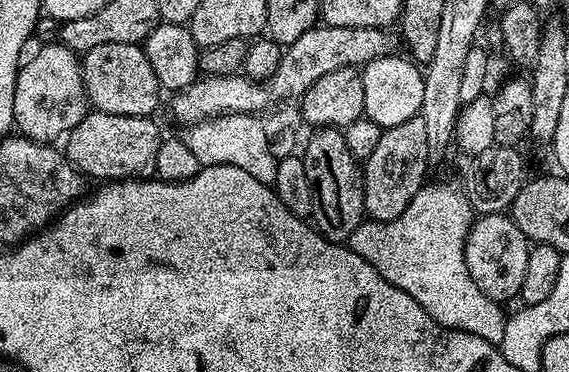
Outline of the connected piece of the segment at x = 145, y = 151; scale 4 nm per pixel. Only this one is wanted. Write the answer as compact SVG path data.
M96 110L86 111L83 122L79 122L79 126L75 126L69 132L69 135L64 137L63 140L63 151L65 157L69 160L69 163L81 173L82 176L86 178L92 178L101 180L97 182L112 182L115 180L148 180L150 178L157 176L157 167L155 166L155 158L159 155L159 146L163 139L163 133L161 133L161 128L156 124L156 119L153 116L128 116L127 114L107 114L106 112L98 112Z

